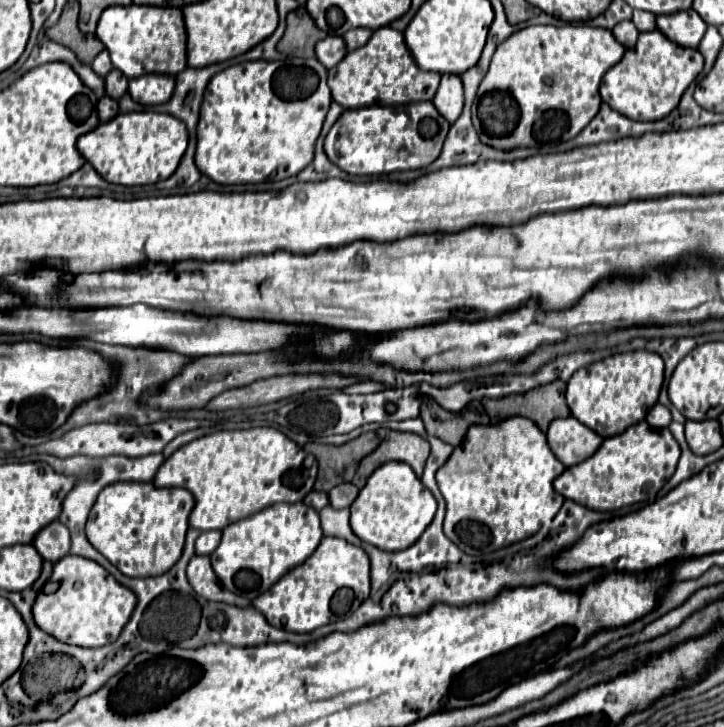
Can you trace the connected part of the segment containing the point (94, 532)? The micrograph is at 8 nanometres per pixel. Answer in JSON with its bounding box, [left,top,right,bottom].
[87,482,195,578]

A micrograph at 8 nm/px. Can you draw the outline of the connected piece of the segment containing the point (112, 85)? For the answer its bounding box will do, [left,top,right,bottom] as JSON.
[105,70,129,100]

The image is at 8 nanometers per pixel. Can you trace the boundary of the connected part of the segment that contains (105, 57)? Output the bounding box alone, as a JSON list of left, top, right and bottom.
[91,50,113,76]

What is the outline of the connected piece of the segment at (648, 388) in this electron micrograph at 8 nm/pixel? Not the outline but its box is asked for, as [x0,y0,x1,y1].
[567,350,663,438]

